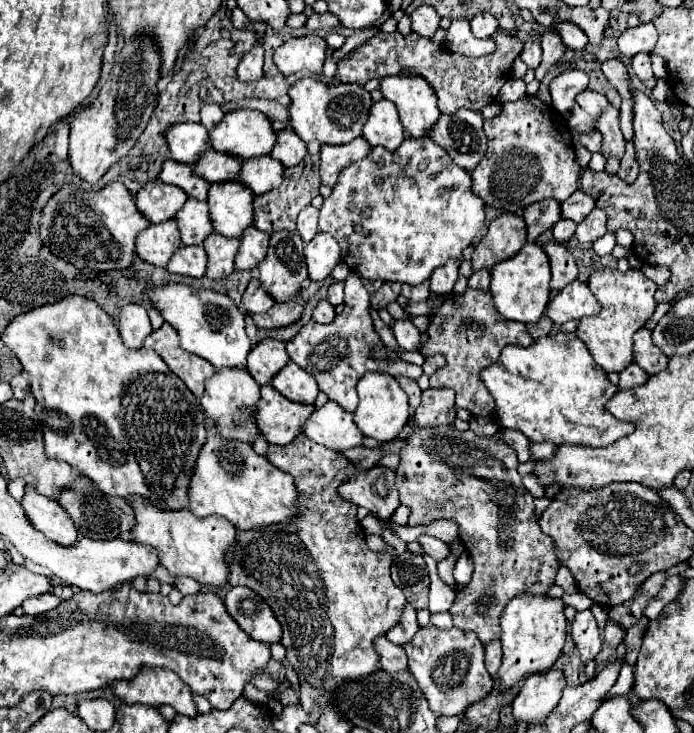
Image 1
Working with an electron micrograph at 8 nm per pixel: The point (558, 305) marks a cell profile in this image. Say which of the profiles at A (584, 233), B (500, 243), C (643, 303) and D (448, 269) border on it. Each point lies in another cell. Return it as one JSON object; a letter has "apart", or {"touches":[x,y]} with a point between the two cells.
{"A":"apart","B":"apart","C":{"touches":[596,301]},"D":"apart"}

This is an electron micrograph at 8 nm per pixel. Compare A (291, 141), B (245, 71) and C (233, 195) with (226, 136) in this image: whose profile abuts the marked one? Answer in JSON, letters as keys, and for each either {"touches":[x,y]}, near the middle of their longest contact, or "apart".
{"A":{"touches":[274,143]},"B":"apart","C":"apart"}

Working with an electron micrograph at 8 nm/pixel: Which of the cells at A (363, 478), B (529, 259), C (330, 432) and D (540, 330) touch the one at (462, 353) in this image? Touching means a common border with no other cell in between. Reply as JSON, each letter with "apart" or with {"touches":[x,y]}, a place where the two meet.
{"A":"apart","B":{"touches":[502,315]},"C":"apart","D":{"touches":[529,333]}}

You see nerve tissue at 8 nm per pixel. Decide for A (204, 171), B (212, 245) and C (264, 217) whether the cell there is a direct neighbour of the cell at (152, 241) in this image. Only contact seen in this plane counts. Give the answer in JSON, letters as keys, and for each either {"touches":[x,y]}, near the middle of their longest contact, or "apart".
{"A":"apart","B":"apart","C":"apart"}

